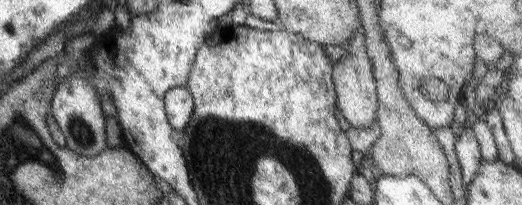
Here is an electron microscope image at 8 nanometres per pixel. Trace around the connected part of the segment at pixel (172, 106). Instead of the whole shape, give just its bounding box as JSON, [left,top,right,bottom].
[164,86,194,133]

